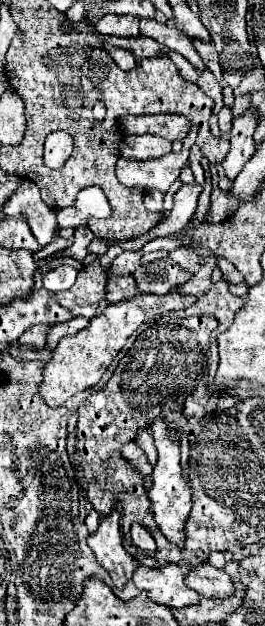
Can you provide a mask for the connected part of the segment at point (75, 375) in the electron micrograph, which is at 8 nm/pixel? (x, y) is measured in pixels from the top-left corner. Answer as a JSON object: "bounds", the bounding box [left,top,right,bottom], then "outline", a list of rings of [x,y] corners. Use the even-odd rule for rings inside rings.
{"bounds":[39,293,195,407],"outline":[[[167,293],[167,295],[137,295],[129,301],[113,303],[109,305],[101,315],[93,317],[85,329],[81,329],[75,335],[65,335],[57,349],[53,351],[51,361],[43,367],[43,381],[39,383],[39,395],[49,407],[63,405],[69,397],[97,385],[109,363],[115,359],[119,349],[125,345],[127,337],[145,321],[173,311],[173,309],[185,309],[191,303],[195,303],[195,297],[183,297],[179,293]]]}

